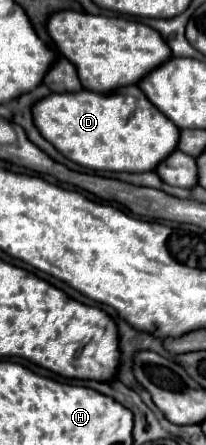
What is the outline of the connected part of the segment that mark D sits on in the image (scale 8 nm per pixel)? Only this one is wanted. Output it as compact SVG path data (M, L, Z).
M138 85L114 93L50 93L32 105L32 119L40 135L50 141L66 159L94 171L154 171L178 145L178 127L146 101Z

